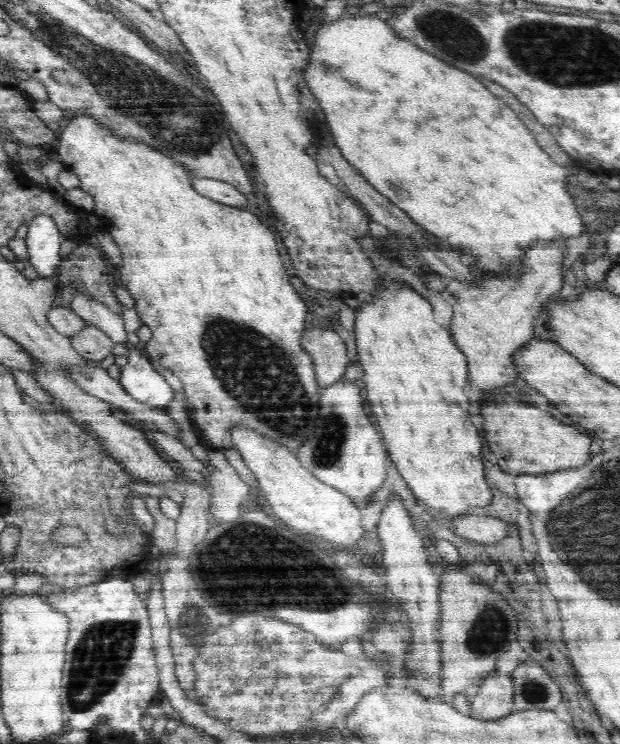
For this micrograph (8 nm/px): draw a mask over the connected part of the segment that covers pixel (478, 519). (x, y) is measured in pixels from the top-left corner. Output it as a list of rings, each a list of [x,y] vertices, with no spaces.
[[[474,513],[456,516],[451,526],[453,534],[476,543],[496,544],[508,536],[508,527],[504,525],[504,521]]]

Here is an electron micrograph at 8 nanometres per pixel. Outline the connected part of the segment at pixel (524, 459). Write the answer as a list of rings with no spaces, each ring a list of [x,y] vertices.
[[[506,396],[504,400],[488,400],[482,408],[484,416],[482,437],[490,446],[496,465],[513,475],[558,472],[562,468],[580,468],[588,465],[592,455],[592,437],[579,429],[562,424],[546,411],[538,410],[533,404],[522,404],[521,400]]]

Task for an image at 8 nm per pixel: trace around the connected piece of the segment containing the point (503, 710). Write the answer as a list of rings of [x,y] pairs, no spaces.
[[[491,671],[470,697],[470,716],[480,720],[503,719],[514,707],[514,681],[510,673]]]

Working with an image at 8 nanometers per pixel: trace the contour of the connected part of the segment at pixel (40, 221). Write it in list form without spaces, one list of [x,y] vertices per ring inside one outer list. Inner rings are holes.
[[[38,215],[32,219],[26,239],[28,259],[41,278],[51,277],[57,272],[60,259],[60,246],[63,236],[52,217]]]

